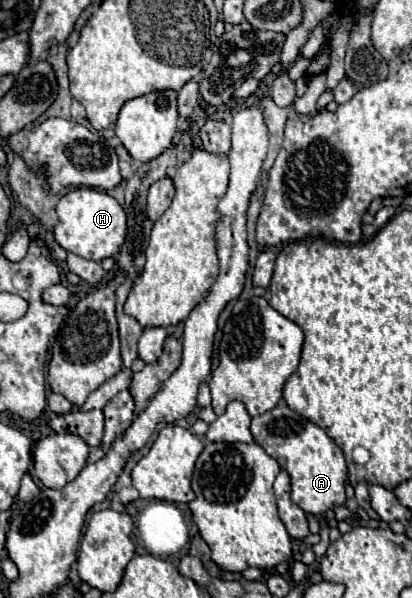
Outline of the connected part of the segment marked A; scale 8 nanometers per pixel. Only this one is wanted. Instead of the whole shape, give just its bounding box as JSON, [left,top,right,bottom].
[250,399,348,515]

